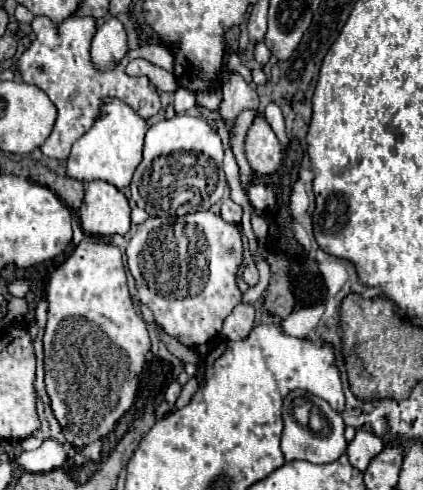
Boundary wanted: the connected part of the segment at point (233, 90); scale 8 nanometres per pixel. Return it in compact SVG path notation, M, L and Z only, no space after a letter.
M232 72L230 82L226 82L222 86L222 102L220 102L220 114L222 120L226 122L228 128L234 126L234 120L238 118L238 114L246 108L256 108L258 106L258 94L252 86L248 86L244 82L244 78L236 72Z

